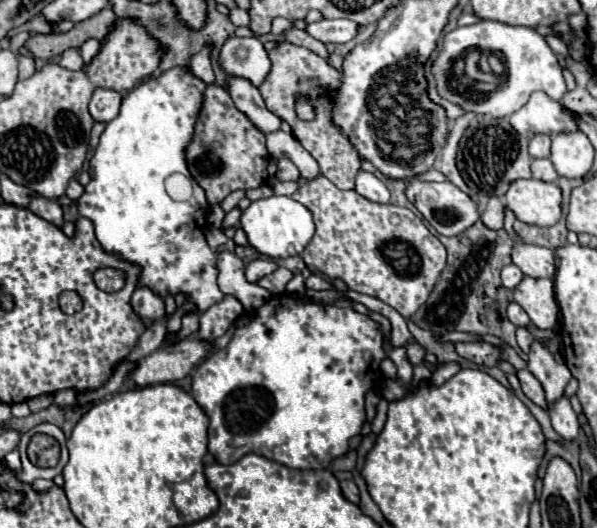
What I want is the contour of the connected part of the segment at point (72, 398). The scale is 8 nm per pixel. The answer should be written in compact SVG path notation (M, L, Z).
M69 388L67 390L62 390L57 392L54 396L54 403L61 408L72 406L76 402L76 395L78 391L75 388Z

